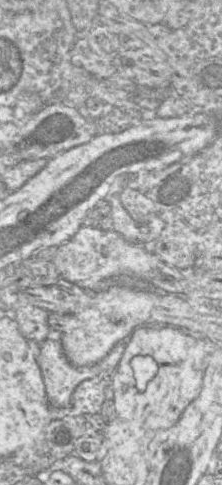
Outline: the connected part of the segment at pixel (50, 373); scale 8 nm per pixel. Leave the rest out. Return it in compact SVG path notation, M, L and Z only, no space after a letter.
M59 335L49 336L41 345L36 357L45 385L47 399L53 407L68 407L72 402L72 394L76 386L84 380L100 376L110 366L117 366L125 350L127 341L120 341L100 361L84 366L75 367L66 358Z

